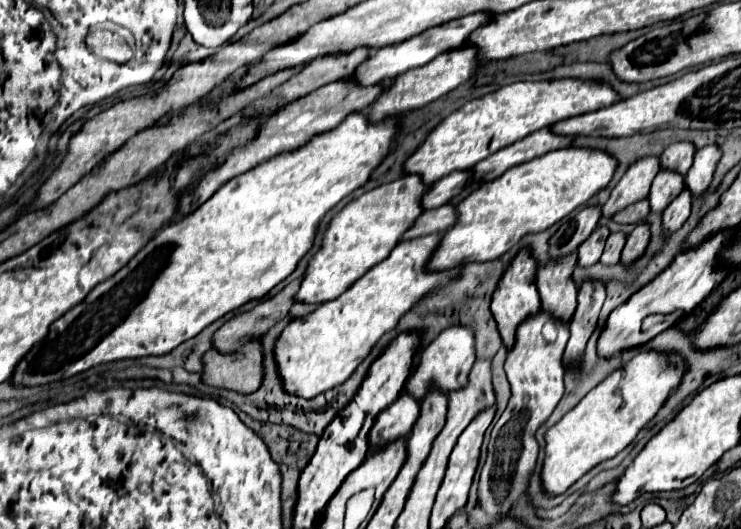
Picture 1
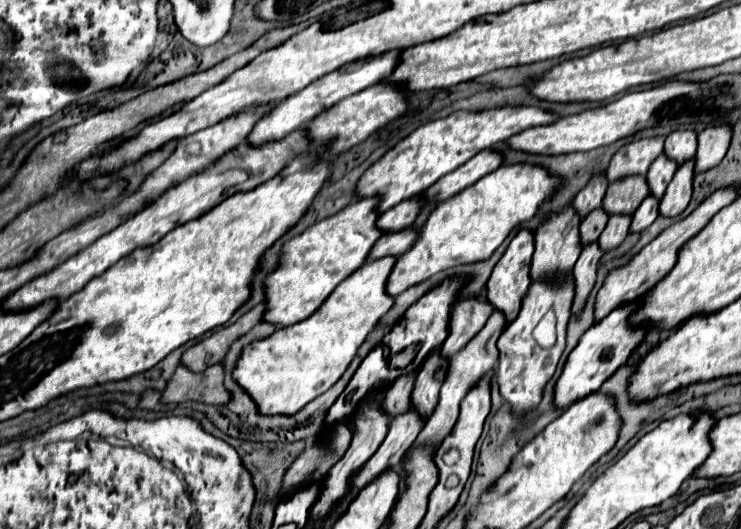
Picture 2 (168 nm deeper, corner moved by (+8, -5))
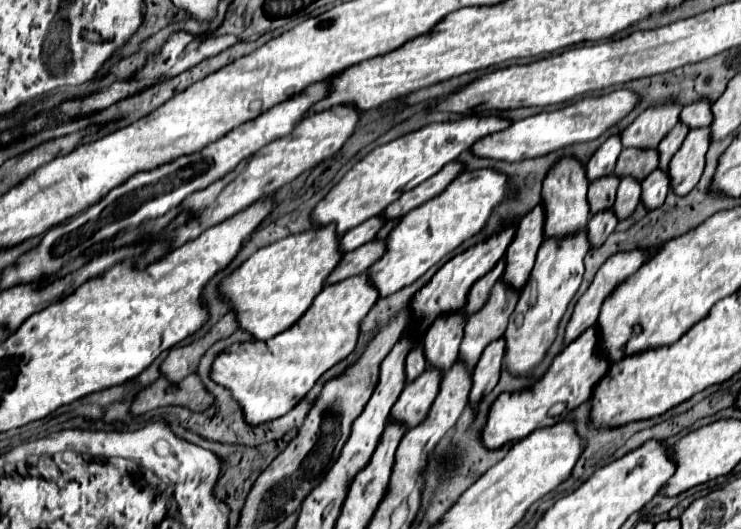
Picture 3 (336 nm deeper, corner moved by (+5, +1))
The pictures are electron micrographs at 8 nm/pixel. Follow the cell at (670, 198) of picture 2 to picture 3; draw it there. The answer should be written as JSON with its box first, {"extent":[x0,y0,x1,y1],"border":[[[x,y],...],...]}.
{"extent":[669,129,711,197],"border":[[[709,129],[689,131],[681,149],[671,159],[671,165],[669,165],[671,189],[679,197],[685,197],[699,183],[699,179],[703,175],[705,153],[711,143],[707,133],[709,133]]]}

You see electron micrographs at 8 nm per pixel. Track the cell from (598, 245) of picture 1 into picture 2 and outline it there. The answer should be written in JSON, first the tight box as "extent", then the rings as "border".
{"extent":[580,207,608,245],"border":[[[600,207],[596,211],[590,211],[590,215],[586,215],[580,223],[580,237],[582,237],[582,245],[588,245],[592,241],[596,241],[600,237],[600,233],[604,231],[608,221],[608,213]]]}

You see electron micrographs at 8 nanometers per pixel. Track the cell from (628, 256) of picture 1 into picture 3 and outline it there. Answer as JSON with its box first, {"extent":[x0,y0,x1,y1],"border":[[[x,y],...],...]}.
{"extent":[641,169,669,211],"border":[[[655,169],[643,183],[641,183],[641,201],[643,205],[653,211],[663,205],[667,193],[669,193],[669,175],[663,173],[661,169]]]}

